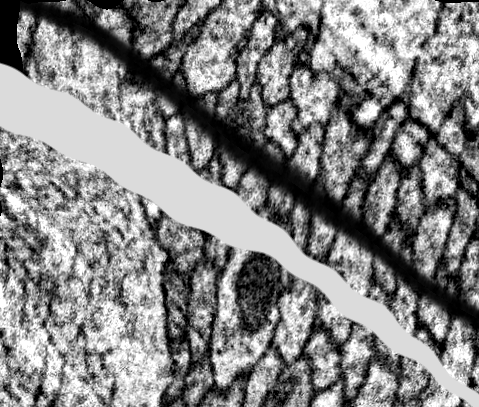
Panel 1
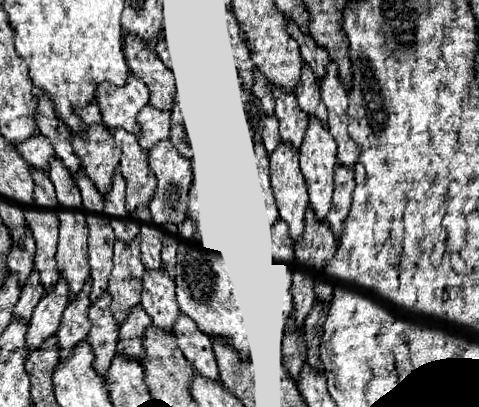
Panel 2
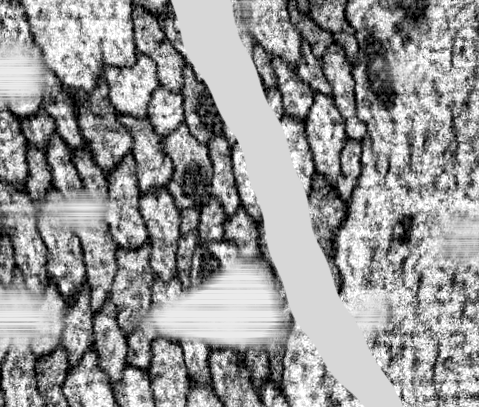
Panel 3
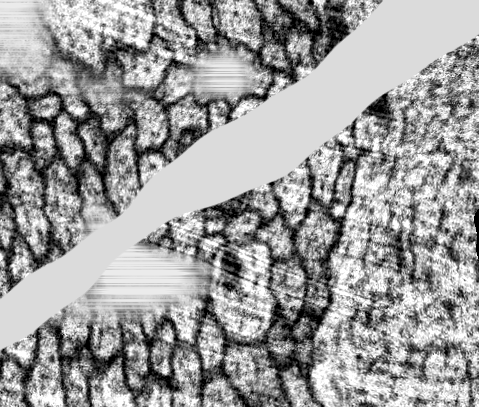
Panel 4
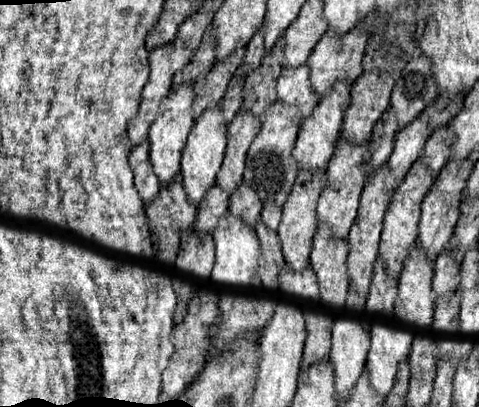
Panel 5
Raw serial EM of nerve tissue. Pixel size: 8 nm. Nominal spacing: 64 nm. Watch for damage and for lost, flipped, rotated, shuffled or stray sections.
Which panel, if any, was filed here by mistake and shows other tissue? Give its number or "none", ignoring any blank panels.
none

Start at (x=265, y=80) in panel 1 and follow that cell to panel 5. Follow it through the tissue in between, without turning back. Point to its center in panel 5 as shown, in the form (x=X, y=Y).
(x=300, y=37)

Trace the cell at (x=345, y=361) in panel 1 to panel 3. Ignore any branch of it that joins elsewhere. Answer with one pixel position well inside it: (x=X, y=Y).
(x=112, y=345)

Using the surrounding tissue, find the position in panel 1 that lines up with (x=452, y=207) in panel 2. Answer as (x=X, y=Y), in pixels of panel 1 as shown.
(x=33, y=192)

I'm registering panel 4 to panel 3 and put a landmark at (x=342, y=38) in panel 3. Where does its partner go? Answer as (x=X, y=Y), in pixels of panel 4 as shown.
(x=306, y=20)

